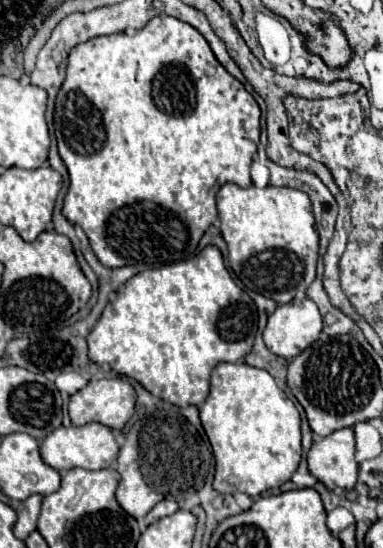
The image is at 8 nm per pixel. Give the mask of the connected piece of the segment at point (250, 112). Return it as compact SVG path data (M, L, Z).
M158 16L152 18L142 30L138 30L134 36L128 34L110 34L110 36L98 36L84 44L78 44L70 56L68 56L68 68L66 68L66 80L58 92L56 98L56 110L54 110L54 126L56 126L56 140L60 156L68 168L70 174L70 188L64 198L64 216L82 226L86 232L90 246L102 266L106 268L120 268L120 266L164 266L172 262L180 262L190 258L202 234L208 230L208 226L218 218L216 210L216 192L222 184L234 182L240 188L250 188L250 164L256 154L256 144L260 140L260 106L252 98L252 94L246 92L246 88L230 76L224 66L216 60L212 48L208 46L206 38L192 28L190 24L172 18L172 16Z

